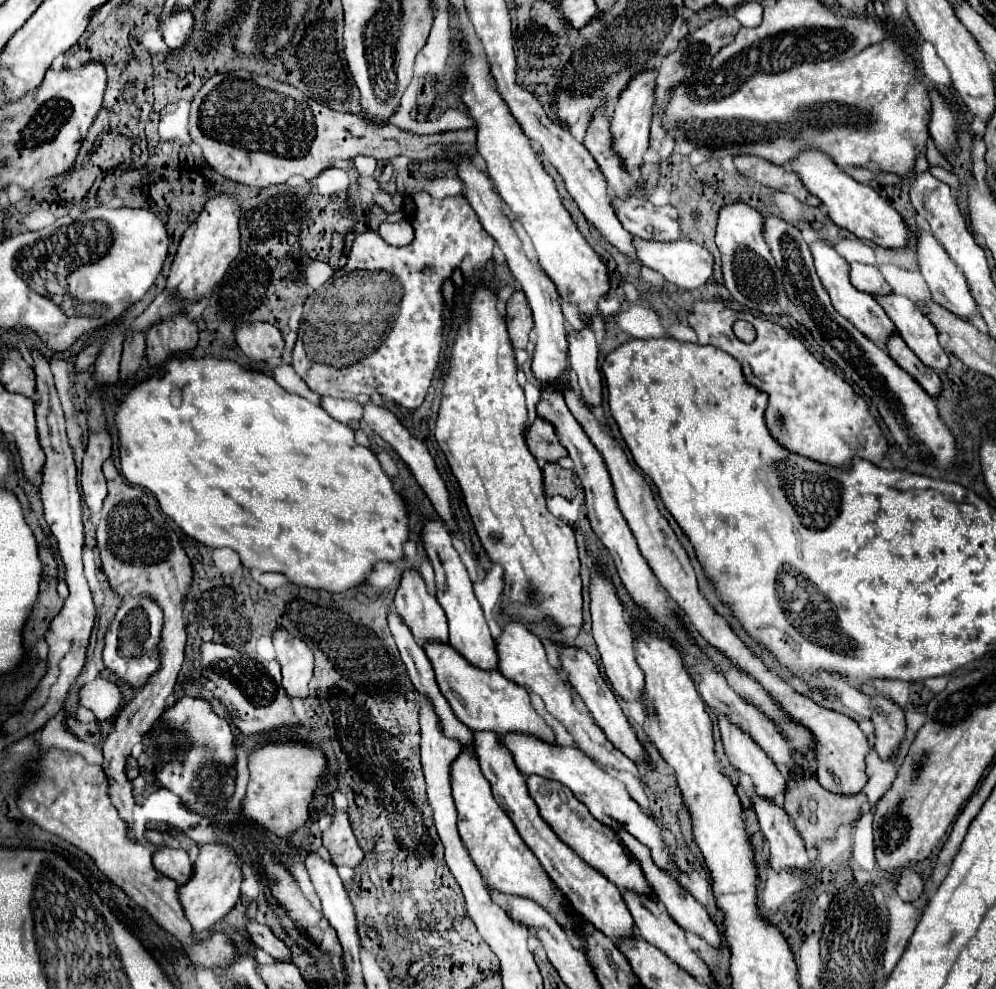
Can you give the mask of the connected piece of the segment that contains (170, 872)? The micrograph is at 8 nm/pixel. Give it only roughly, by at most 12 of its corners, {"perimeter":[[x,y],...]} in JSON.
{"perimeter":[[159,849],[153,865],[185,885],[193,861],[185,849]]}

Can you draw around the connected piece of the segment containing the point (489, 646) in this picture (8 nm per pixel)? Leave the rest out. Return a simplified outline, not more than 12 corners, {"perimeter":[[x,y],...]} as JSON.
{"perimeter":[[423,517],[449,643],[495,669],[495,643],[471,579],[439,519]]}

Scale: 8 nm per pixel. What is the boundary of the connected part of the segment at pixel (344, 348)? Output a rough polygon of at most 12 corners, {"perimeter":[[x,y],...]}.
{"perimeter":[[413,195],[415,239],[359,235],[309,297],[311,391],[425,401],[443,283],[495,241],[461,195]]}

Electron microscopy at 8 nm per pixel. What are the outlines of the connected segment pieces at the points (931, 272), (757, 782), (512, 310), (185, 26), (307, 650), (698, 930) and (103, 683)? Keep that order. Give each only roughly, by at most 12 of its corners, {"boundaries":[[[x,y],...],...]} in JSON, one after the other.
{"boundaries":[[[921,231],[917,261],[933,301],[969,321],[977,303],[947,251]],[[719,719],[725,753],[767,799],[787,777],[747,731]],[[525,295],[507,299],[507,331],[515,349],[527,347],[533,319]],[[189,9],[159,15],[163,41],[181,49],[193,27]],[[287,629],[273,633],[283,689],[309,695],[311,647]],[[631,833],[617,835],[639,861],[655,899],[683,929],[721,945],[705,907],[655,865]],[[83,683],[81,705],[101,721],[121,705],[117,683]]]}

